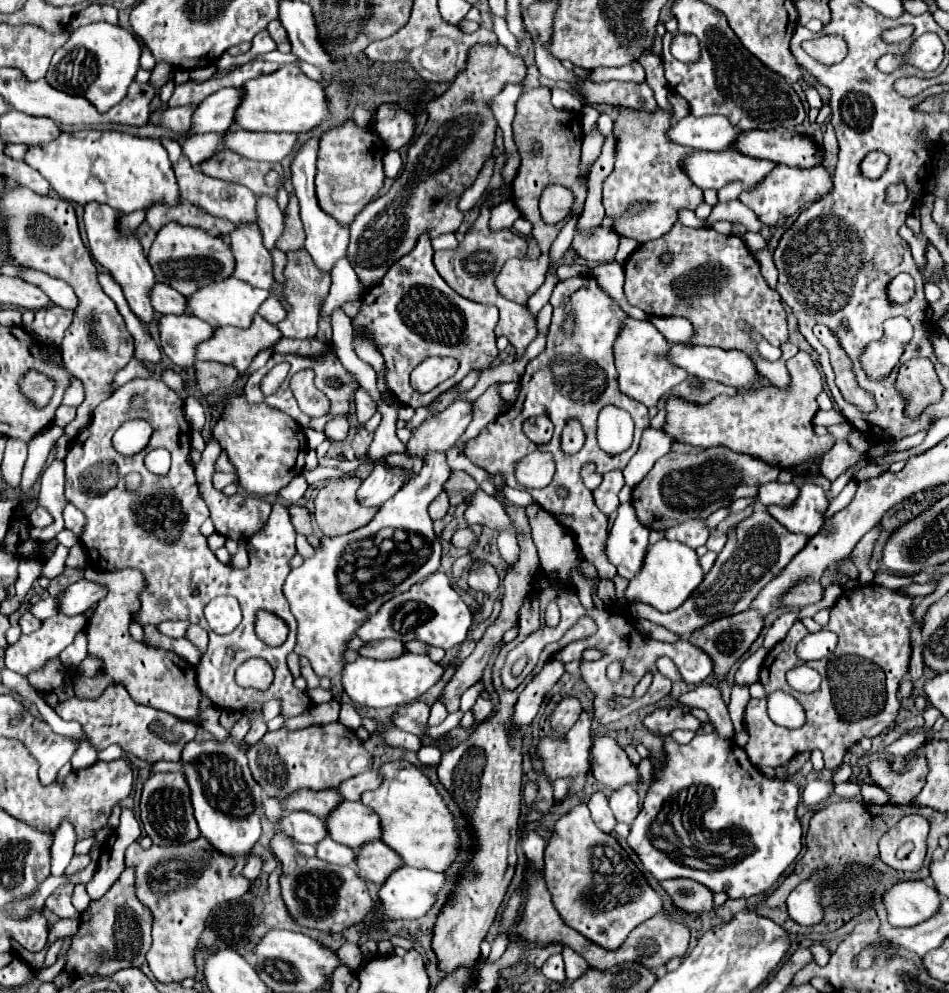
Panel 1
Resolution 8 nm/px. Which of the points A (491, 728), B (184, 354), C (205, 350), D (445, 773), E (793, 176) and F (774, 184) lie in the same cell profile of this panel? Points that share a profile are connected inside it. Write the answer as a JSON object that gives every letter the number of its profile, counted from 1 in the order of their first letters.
{"A":1,"B":2,"C":3,"D":1,"E":4,"F":4}

